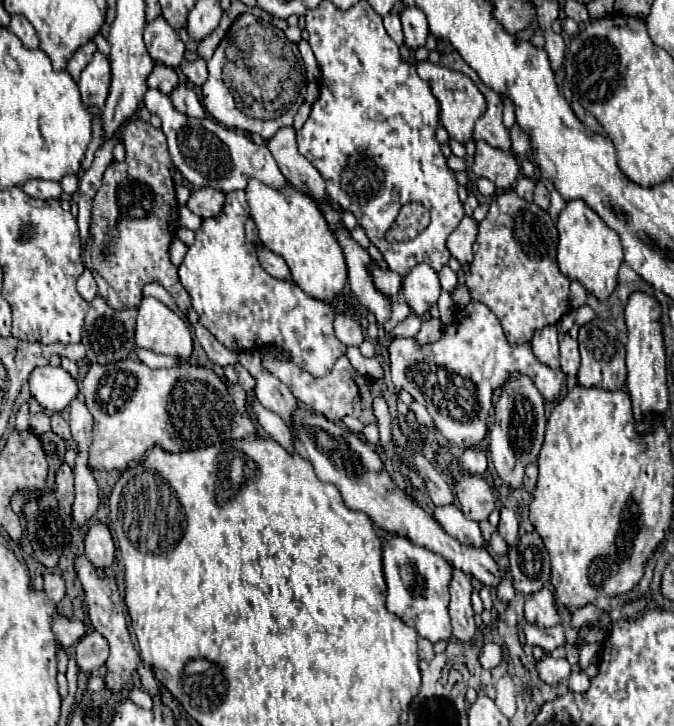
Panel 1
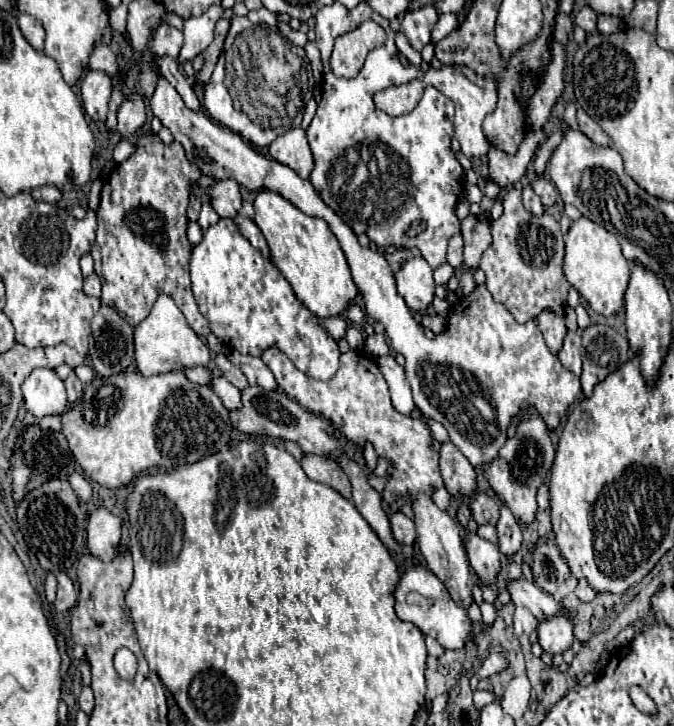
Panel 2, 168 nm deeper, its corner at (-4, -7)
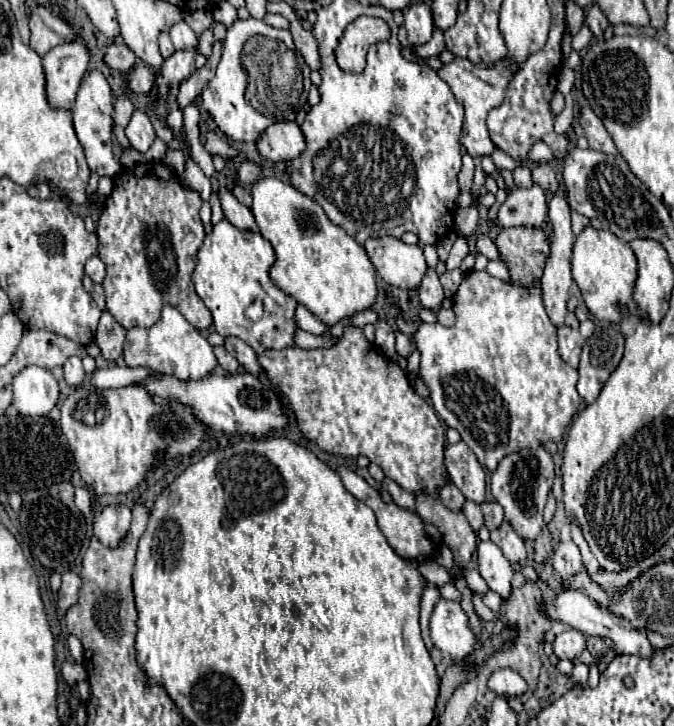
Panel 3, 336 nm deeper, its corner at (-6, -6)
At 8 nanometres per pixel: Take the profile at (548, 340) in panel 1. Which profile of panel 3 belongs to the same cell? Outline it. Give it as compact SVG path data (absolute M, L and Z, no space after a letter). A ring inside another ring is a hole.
M555 193L553 199L549 201L549 221L553 227L553 241L551 241L551 255L547 259L547 267L545 273L541 277L541 297L543 297L543 305L545 311L551 319L551 323L555 327L565 327L565 315L567 315L567 301L569 301L569 287L573 283L571 279L571 247L575 241L575 235L571 233L571 215L569 215L569 205L567 201Z

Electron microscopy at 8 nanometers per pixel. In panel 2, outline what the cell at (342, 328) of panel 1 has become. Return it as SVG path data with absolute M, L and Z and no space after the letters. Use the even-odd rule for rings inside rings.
M333 316L333 318L317 318L317 322L321 322L321 326L327 330L327 334L335 340L343 338L345 336L345 330L347 330L347 322L339 316Z

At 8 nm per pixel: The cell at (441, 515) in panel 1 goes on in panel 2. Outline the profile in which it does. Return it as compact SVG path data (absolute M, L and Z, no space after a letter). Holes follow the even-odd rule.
M473 534L467 542L467 556L471 562L471 568L477 572L479 580L483 580L487 586L495 588L499 582L501 572L501 554L493 542L487 542Z

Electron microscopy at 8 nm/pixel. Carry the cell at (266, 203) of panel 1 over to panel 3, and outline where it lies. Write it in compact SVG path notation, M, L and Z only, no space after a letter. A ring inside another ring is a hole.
M259 179L253 185L251 213L259 233L275 249L277 259L271 269L273 283L297 303L305 305L323 323L335 325L375 303L375 267L363 245L349 237L341 227L333 225L323 209L309 197L303 197L293 185L279 179Z

